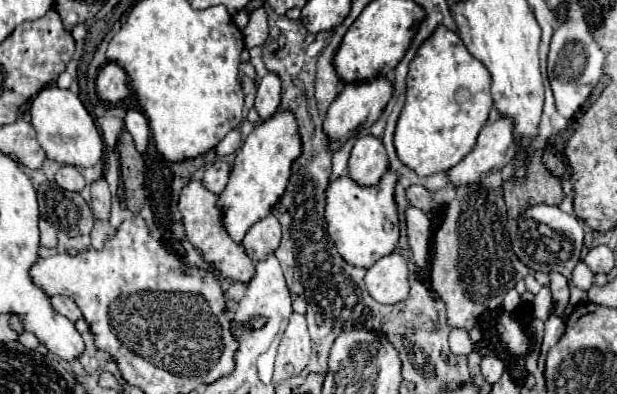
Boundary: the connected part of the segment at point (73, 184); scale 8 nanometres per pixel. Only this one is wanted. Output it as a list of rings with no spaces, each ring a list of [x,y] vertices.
[[[64,165],[64,167],[58,169],[56,183],[67,191],[80,192],[84,189],[84,177],[82,177],[82,173],[76,167],[72,167],[72,165]]]

